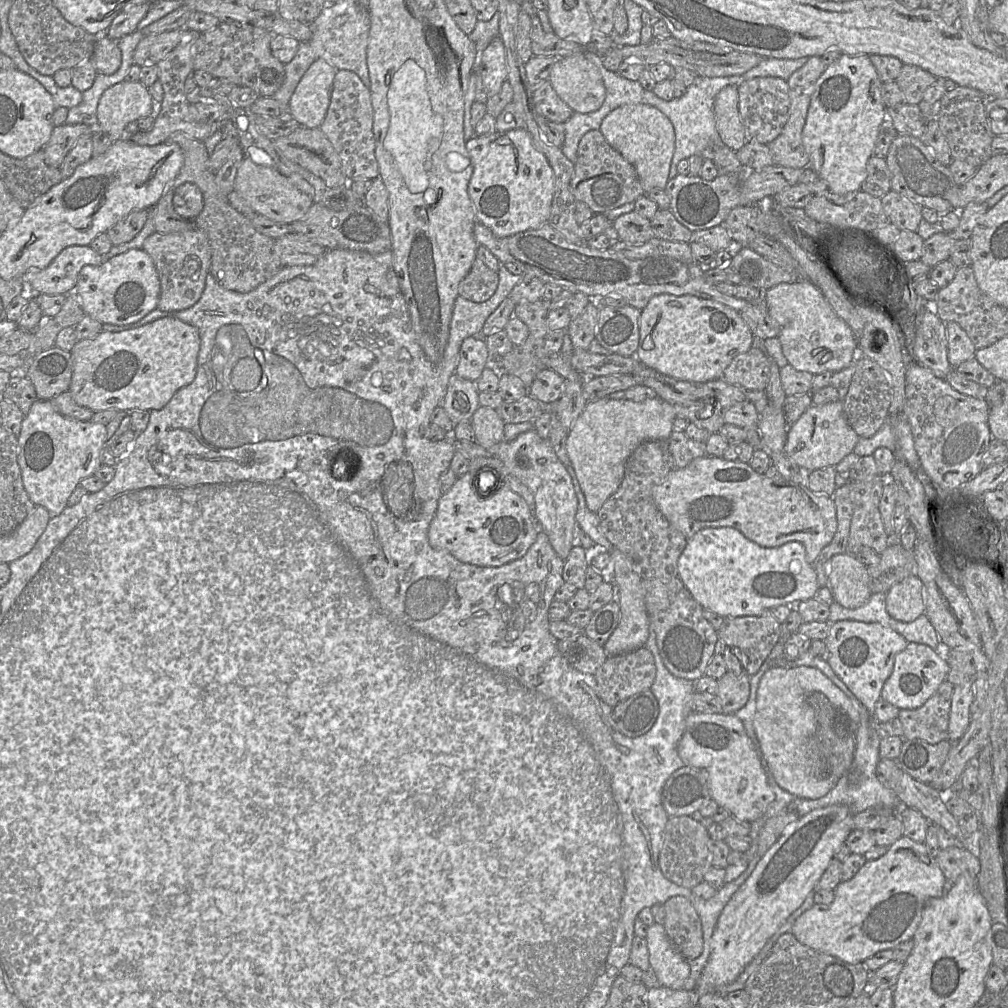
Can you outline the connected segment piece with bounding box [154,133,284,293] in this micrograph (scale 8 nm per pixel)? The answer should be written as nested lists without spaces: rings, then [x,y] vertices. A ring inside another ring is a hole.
[[[184,133],[172,134],[163,144],[177,144],[183,151],[183,166],[155,205],[156,232],[202,230],[211,248],[209,273],[226,290],[249,293],[276,275],[284,266],[274,248],[275,240],[258,232],[250,220],[219,194],[216,174],[210,170],[205,142]]]

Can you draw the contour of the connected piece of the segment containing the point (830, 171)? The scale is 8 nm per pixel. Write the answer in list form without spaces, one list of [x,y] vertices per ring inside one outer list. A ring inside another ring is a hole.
[[[841,54],[817,80],[803,128],[803,145],[810,158],[810,167],[833,193],[860,191],[867,177],[867,162],[873,155],[880,126],[887,118],[881,85],[867,55]]]

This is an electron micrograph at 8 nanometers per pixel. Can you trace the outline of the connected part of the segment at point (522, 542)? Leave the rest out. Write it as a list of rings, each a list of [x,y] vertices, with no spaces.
[[[468,471],[458,477],[454,485],[441,495],[429,527],[430,545],[449,552],[461,562],[480,567],[499,567],[523,557],[540,531],[532,509],[520,495],[504,484],[499,476],[499,485],[495,489],[486,495],[479,495],[474,489],[473,476],[474,474]]]

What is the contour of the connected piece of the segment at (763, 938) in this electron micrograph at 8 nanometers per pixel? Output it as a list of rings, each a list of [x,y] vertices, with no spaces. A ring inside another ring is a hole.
[[[844,805],[813,810],[784,829],[722,910],[711,938],[709,959],[693,990],[695,995],[714,992],[743,972],[813,891],[852,830],[852,815]]]

